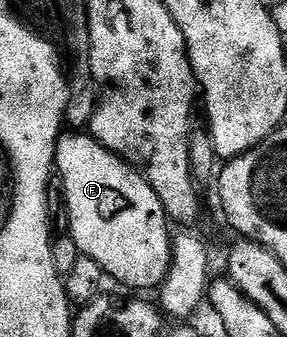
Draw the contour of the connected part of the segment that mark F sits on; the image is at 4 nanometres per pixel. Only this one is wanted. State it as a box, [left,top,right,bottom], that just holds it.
[56,132,173,291]

